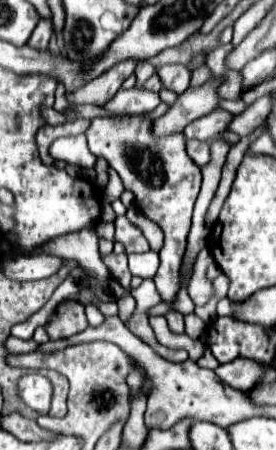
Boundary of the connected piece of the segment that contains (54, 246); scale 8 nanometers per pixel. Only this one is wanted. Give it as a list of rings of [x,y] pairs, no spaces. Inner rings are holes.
[[[93,223],[91,227],[85,227],[81,231],[49,239],[43,247],[33,249],[31,255],[37,255],[37,253],[43,251],[43,253],[57,255],[57,257],[61,257],[65,261],[75,259],[75,261],[79,261],[79,265],[83,269],[87,269],[97,279],[97,283],[103,283],[103,281],[109,279],[109,271],[101,263],[98,241],[97,225]]]

